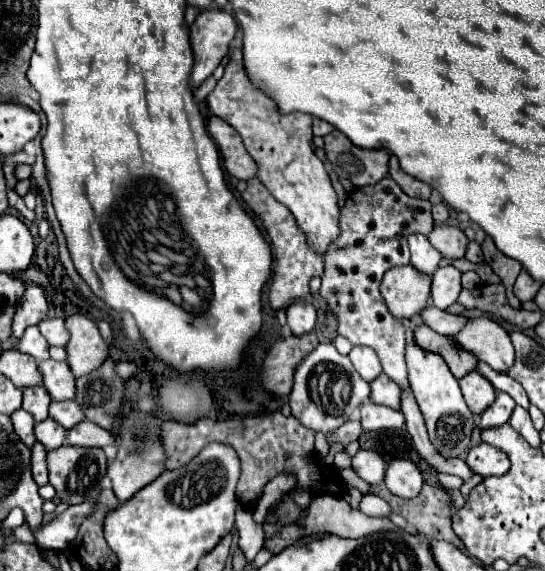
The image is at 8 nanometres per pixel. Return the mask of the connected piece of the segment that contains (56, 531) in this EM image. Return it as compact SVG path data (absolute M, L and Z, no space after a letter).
M92 495L88 501L80 505L68 507L62 515L54 517L50 523L44 523L38 529L34 529L32 533L34 533L36 545L44 551L46 549L66 549L70 541L76 537L76 531L80 523L84 521L84 515L92 511L92 503L96 503L96 495Z

